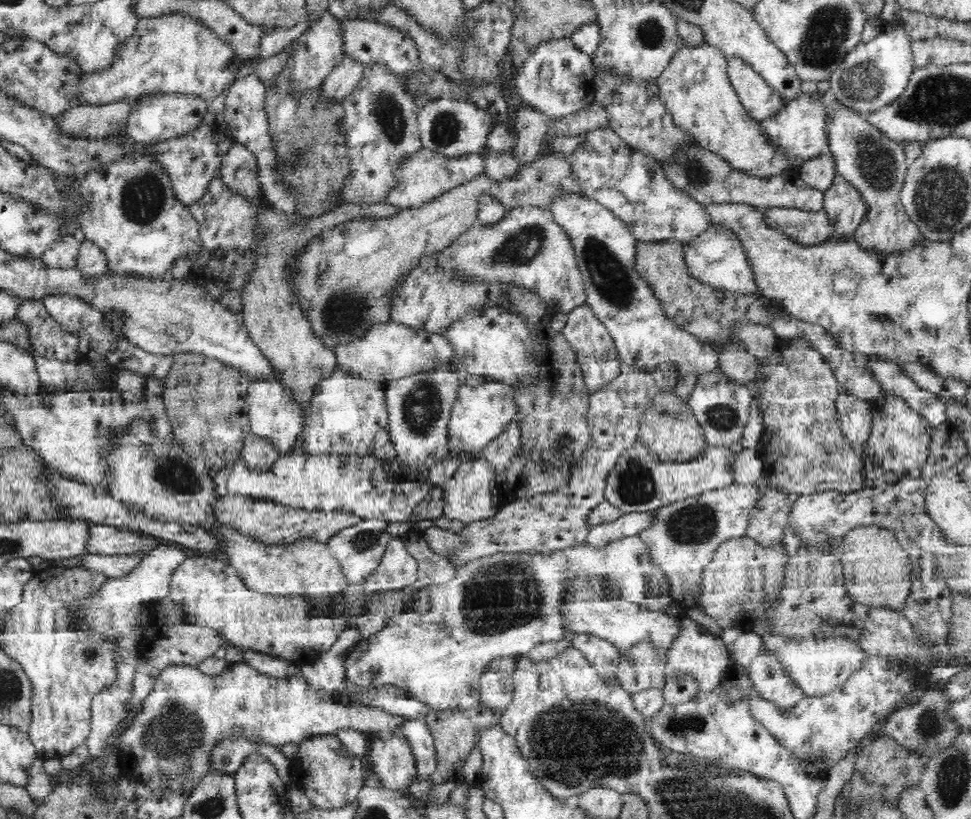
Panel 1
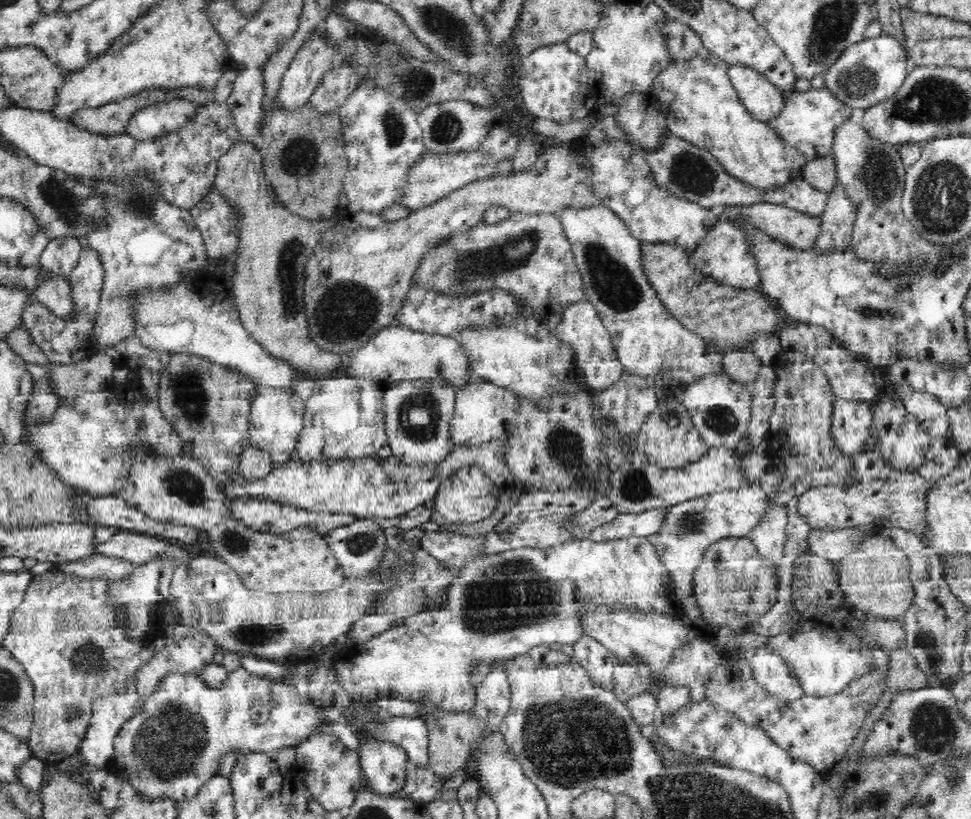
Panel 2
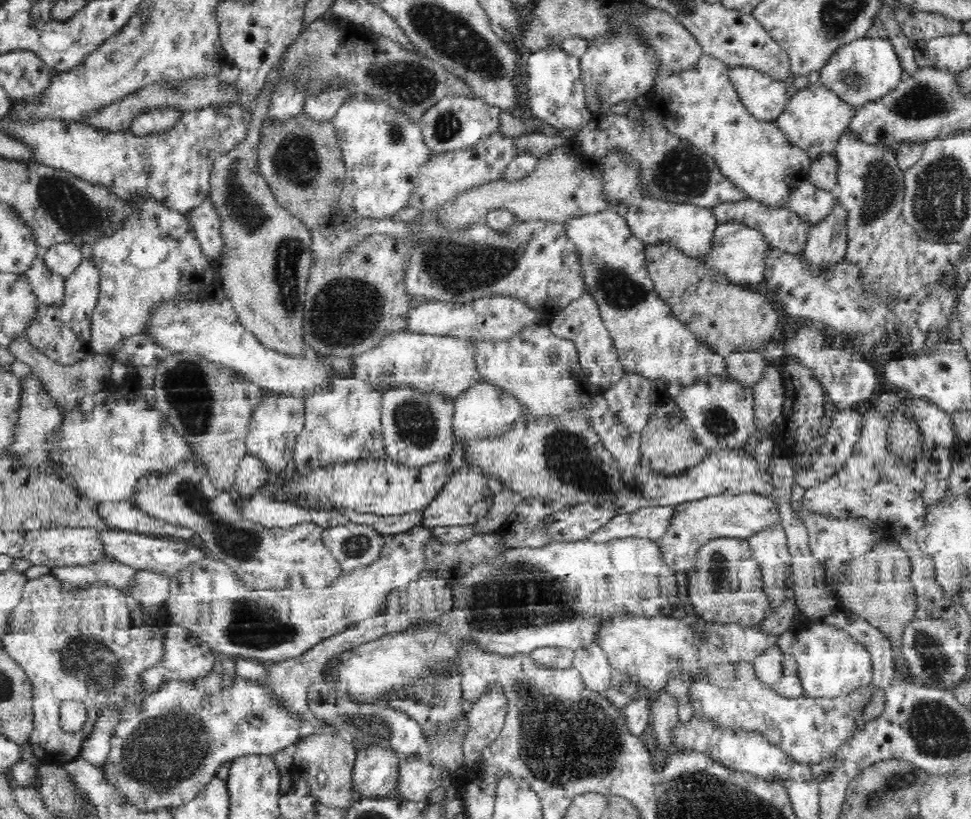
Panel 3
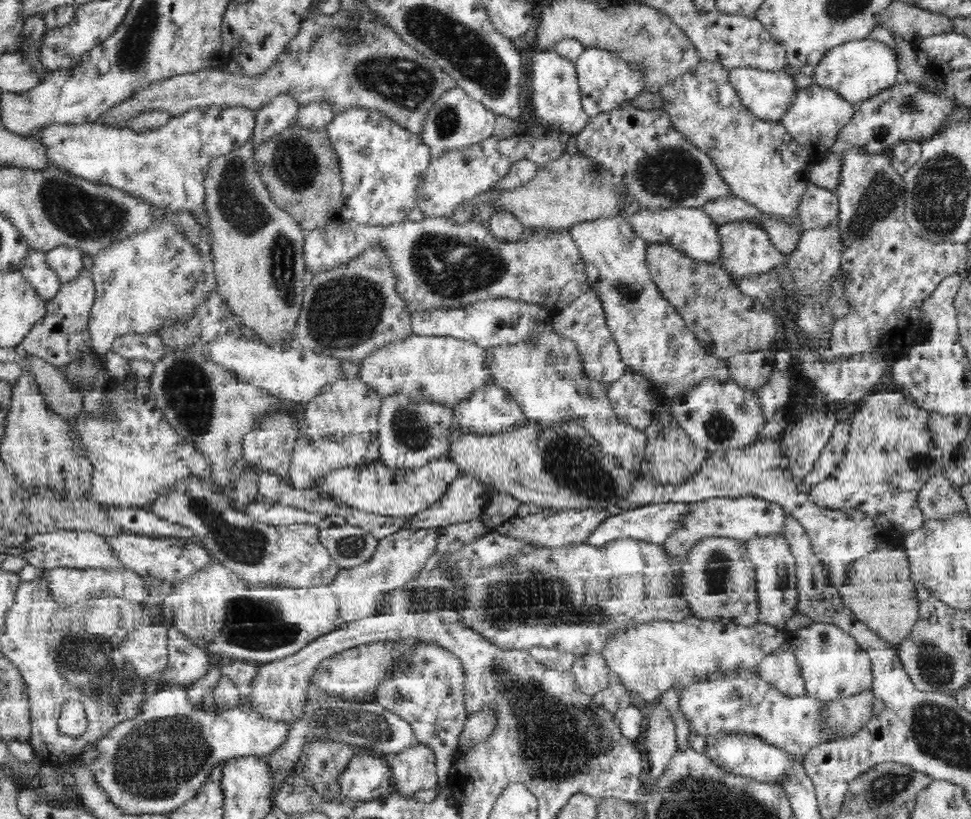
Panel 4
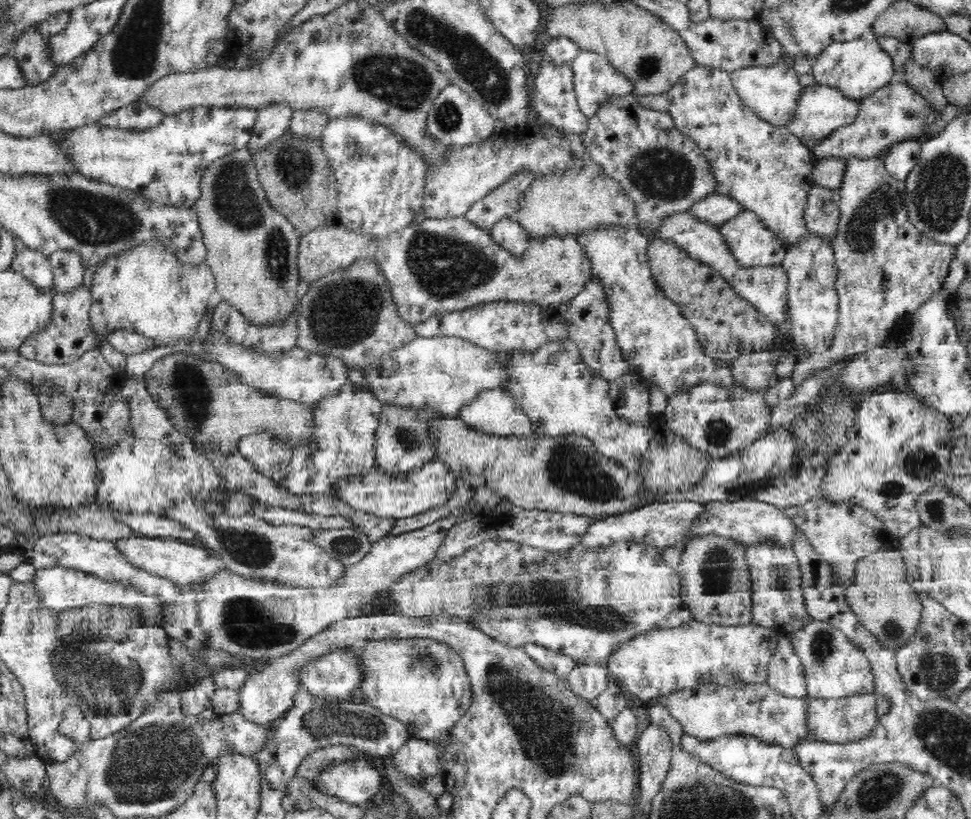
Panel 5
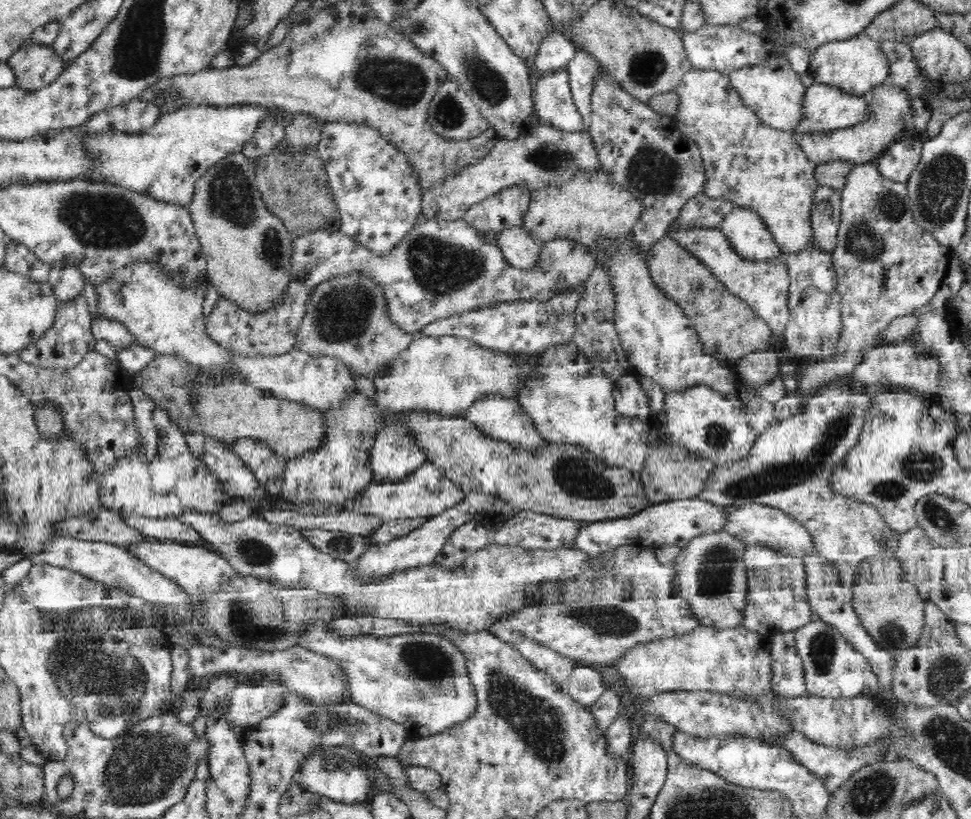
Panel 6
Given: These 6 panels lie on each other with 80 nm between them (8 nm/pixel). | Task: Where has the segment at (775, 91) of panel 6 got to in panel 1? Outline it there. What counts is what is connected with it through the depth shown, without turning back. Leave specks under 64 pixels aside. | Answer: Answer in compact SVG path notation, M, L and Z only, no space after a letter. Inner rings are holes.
M742 57L727 58L727 73L740 103L754 121L764 121L778 115L786 106L782 96Z

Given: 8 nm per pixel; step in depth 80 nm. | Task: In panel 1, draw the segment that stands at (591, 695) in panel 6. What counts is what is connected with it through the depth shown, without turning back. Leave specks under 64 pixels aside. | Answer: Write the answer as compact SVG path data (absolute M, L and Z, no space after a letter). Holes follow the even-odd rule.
M594 634L576 635L571 642L588 657L598 674L608 679L615 677L622 655L616 645Z

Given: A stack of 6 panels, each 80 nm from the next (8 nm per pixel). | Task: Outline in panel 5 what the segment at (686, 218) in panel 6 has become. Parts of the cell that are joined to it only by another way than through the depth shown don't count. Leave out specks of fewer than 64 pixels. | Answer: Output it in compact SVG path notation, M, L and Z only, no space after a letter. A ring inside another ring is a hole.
M724 193L710 194L690 208L690 211L694 211L701 220L706 220L718 228L727 221L741 216L744 210L746 207L742 203Z

